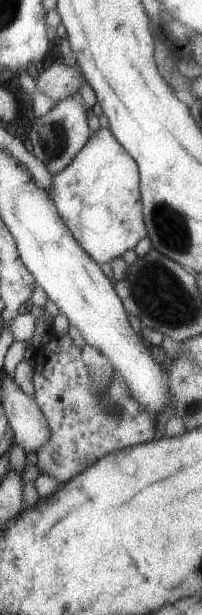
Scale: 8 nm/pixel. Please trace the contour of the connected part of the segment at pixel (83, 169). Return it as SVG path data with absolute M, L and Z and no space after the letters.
M101 127L95 131L88 143L72 159L72 163L60 173L52 175L52 189L48 191L48 195L54 201L58 215L62 217L64 225L74 235L78 245L86 251L86 255L92 261L100 265L112 261L115 257L121 257L128 249L135 249L140 240L148 237L142 211L138 163L135 163L128 151L120 145L110 128Z

